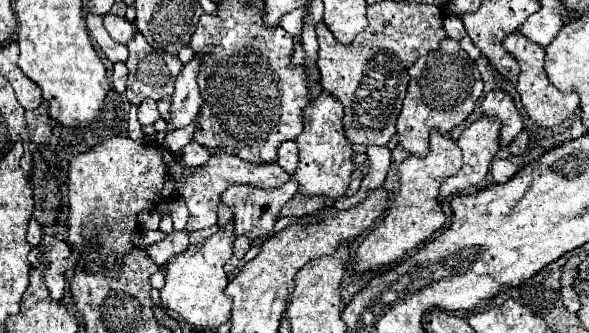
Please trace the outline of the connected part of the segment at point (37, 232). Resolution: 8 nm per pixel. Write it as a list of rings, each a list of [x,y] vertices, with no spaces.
[[[31,219],[31,223],[29,223],[27,241],[29,241],[33,247],[37,247],[37,245],[41,243],[41,225],[39,225],[35,219]]]

